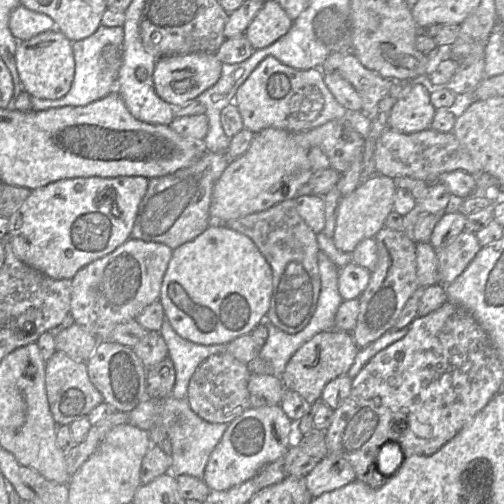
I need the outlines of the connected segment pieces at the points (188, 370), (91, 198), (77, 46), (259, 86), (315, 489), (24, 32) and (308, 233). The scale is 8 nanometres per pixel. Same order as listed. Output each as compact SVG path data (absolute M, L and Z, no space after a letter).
M165 318L159 330L168 347L168 357L173 361L176 378L172 396L187 399L190 379L198 366L209 356L224 353L225 344L201 345L182 338Z
M144 176L80 177L34 189L8 218L6 240L25 265L52 279L71 280L82 267L131 238L148 183Z
M100 25L91 36L72 42L73 55L75 60L74 79L68 93L60 99L40 99L30 96L31 109L34 111L44 111L50 108L63 106L85 106L96 100L102 99L114 90L116 82L114 77L106 77L99 68L99 59L103 48L106 45L122 45L124 41L123 27L107 27Z
M272 56L262 60L239 87L234 103L241 114L244 128L254 134L265 128L303 132L328 121L344 118L366 139L372 122L370 115L362 111L347 110L336 101L324 82L324 73L320 68L298 70Z
M329 453L305 476L307 488L313 498L339 489L355 479L352 465L345 458Z
M20 4L10 14L9 29L17 41L24 41L40 33L57 30L57 27L49 16Z
M295 199L229 220L225 225L248 236L272 270L272 296L266 320L287 333L297 333L310 321L320 294L319 247L314 231L296 209Z

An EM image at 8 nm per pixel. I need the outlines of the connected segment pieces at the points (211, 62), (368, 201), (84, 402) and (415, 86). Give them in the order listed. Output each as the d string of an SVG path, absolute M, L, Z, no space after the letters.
M196 52L159 58L153 72L155 92L174 108L181 107L196 99L219 80L222 64L216 57L216 53L212 52Z
M380 173L364 180L355 190L340 198L333 242L337 249L351 253L357 244L366 238L374 238L385 226L385 220L393 211L394 196L397 186L394 180Z
M55 351L45 362L45 390L50 411L58 425L70 425L77 419L88 417L104 400L90 381L86 362L77 361L59 351Z
M425 80L409 81L405 91L393 105L389 117L389 129L402 133L415 133L431 128L436 113L431 103L431 87Z

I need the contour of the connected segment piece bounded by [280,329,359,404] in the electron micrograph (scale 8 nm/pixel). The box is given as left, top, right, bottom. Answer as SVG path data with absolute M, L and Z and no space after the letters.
M338 329L319 332L292 355L280 378L287 389L297 392L308 404L313 404L321 400L326 384L348 373L358 350L351 332Z

